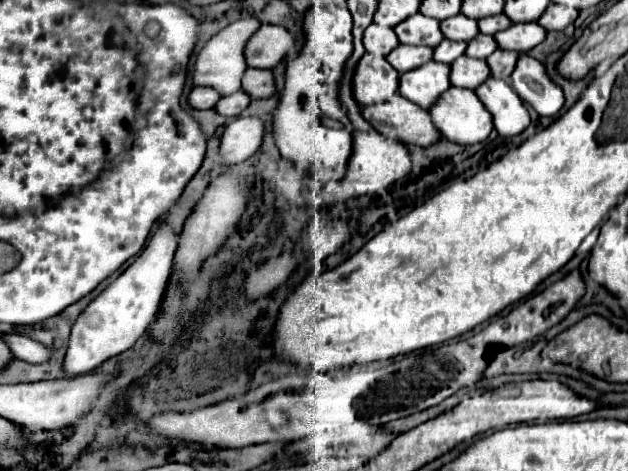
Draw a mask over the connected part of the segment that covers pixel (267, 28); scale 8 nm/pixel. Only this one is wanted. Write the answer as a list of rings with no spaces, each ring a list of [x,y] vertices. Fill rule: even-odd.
[[[261,24],[245,44],[245,62],[251,68],[273,68],[291,50],[293,36],[283,26]]]

